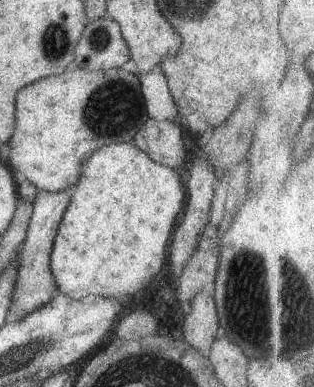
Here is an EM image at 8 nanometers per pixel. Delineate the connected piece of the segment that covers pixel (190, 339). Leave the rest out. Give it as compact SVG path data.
M209 285L198 291L186 307L182 335L184 341L209 359L214 340L221 336L218 331L218 310L215 303L215 286Z

